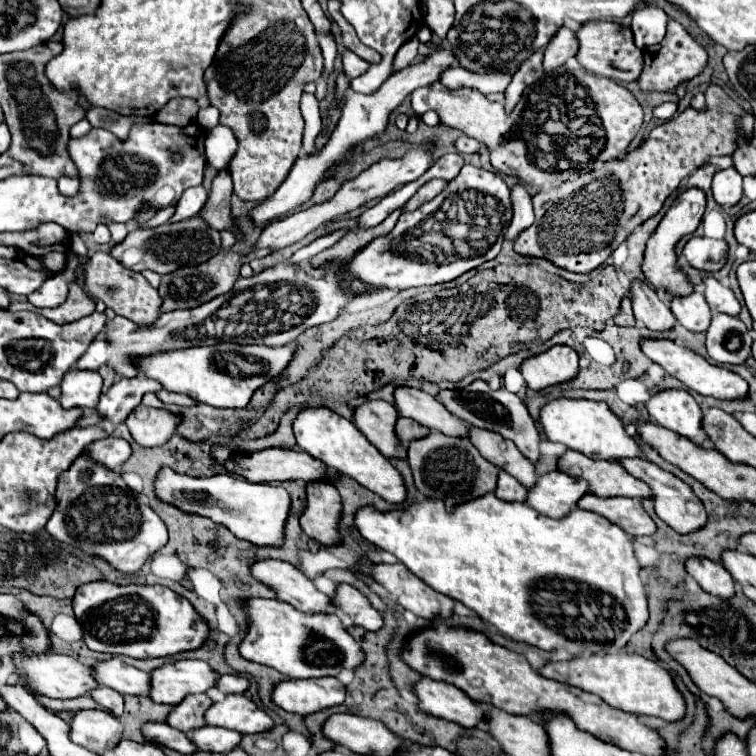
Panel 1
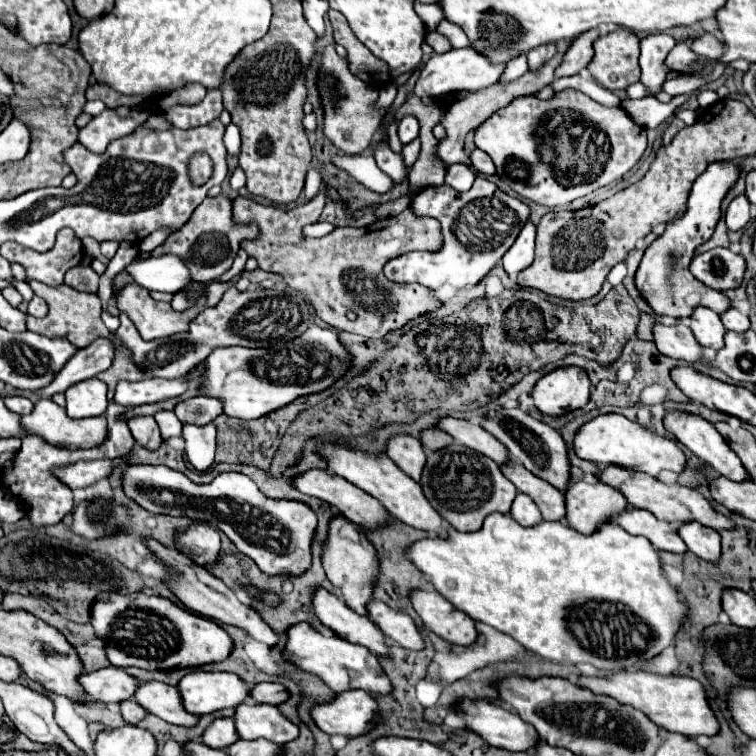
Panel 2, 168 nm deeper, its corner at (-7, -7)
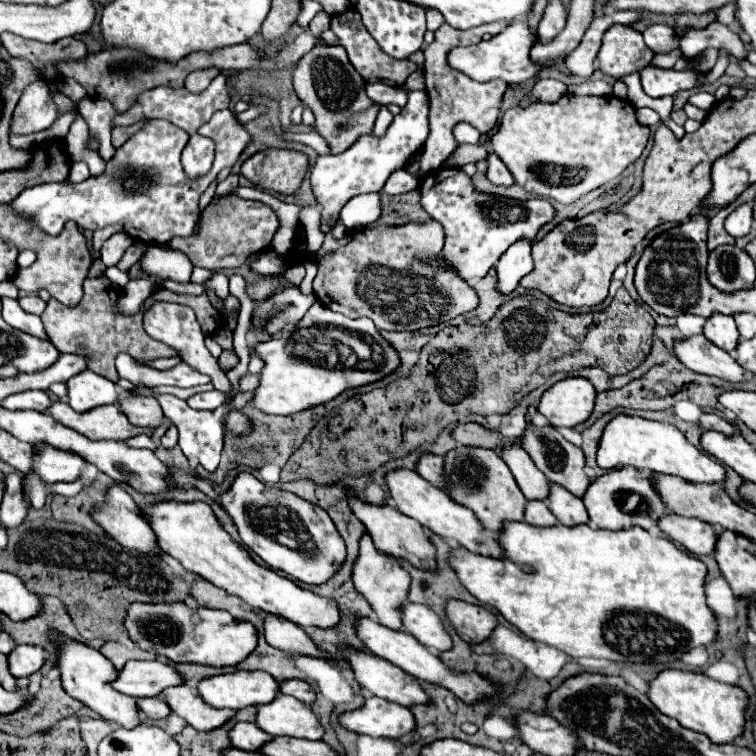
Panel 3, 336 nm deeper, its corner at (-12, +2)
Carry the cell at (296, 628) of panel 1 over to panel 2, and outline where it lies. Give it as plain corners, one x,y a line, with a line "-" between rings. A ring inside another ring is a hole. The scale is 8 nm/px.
297,622
287,628
287,642
285,642
285,648
281,650
281,656
285,662
297,666
299,670
319,676
337,694
345,690
353,690
353,688
361,688
371,694
387,694
391,690
391,684
385,678
385,672
381,664
377,662
375,654
341,636
335,636
335,634
327,636
315,630
307,622

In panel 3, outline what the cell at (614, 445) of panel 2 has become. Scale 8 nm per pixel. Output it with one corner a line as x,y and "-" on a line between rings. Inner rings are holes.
618,415
606,425
598,447
598,465
604,469
630,465
652,473
678,475
692,483
722,483
726,479
726,469
710,455
698,451
674,425
626,415

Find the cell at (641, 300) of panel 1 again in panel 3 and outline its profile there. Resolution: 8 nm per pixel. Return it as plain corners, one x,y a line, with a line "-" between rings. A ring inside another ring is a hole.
702,335
676,341
674,351
676,357
696,373
714,375
730,383
742,383
746,379
746,371
740,369
738,361
730,353
708,343
708,339
704,339

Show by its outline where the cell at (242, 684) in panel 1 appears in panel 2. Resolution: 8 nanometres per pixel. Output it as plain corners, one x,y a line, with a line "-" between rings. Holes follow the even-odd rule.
257,684
253,686
253,690
249,692
249,696
253,698
253,702
261,702
261,704
281,704
287,700
287,690
283,684

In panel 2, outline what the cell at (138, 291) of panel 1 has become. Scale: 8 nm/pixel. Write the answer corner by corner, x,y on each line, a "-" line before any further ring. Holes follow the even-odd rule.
129,282
115,292
115,302
121,312
125,312
137,326
143,340
165,338
175,332
187,330
187,318
173,310
169,302
159,302
151,298
151,292
137,282

